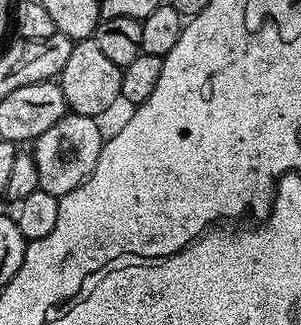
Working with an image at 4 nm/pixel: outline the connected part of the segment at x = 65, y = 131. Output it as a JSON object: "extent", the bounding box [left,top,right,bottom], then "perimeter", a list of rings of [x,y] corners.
{"extent":[33,112,105,199],"perimeter":[[[68,112],[61,120],[57,120],[57,124],[53,124],[53,128],[49,128],[49,132],[35,139],[33,157],[37,164],[39,189],[61,199],[90,176],[101,156],[105,141],[105,134],[99,131],[99,124],[89,116]]]}

